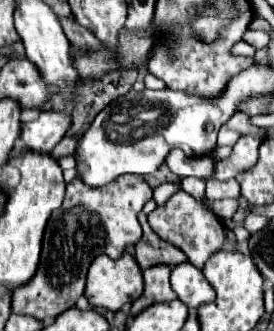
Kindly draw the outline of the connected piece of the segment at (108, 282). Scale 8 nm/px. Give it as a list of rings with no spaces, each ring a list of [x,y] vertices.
[[[124,252],[118,260],[102,254],[90,264],[84,296],[92,306],[102,306],[116,312],[126,302],[140,298],[142,290],[142,270],[128,252]]]

